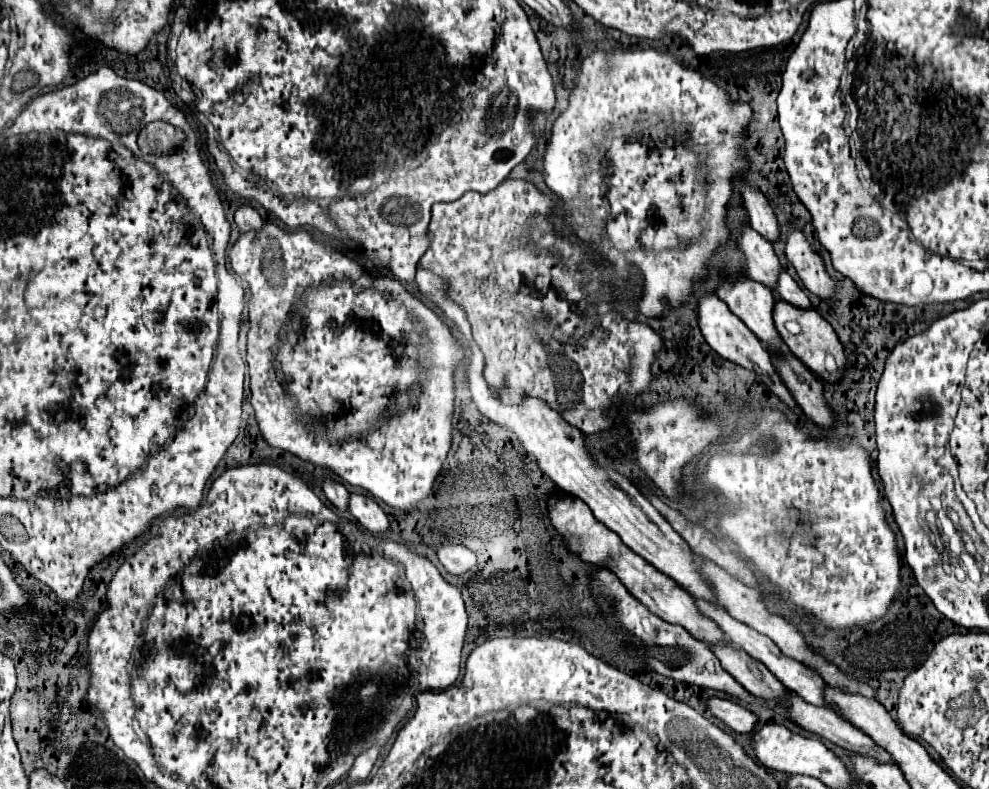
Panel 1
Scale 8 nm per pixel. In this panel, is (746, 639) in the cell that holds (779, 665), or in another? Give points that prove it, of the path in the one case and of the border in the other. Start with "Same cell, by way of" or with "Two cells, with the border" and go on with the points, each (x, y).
Same cell, by way of (764, 652)

